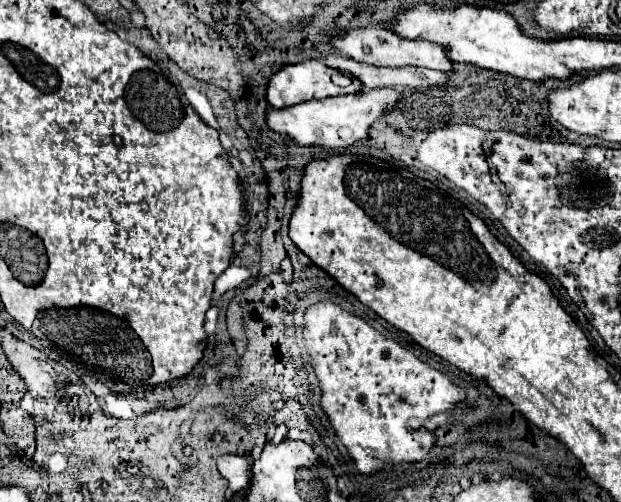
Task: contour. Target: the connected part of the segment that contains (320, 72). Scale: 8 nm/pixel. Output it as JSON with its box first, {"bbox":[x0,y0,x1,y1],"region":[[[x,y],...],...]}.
{"bbox":[266,60,362,108],"region":[[[306,60],[306,62],[300,62],[300,64],[286,64],[284,68],[280,68],[270,78],[268,88],[266,88],[266,100],[274,108],[288,108],[292,104],[308,102],[312,98],[330,98],[330,96],[360,92],[360,88],[362,88],[360,80],[350,78],[350,84],[338,86],[338,84],[332,82],[332,74],[336,74],[336,70],[334,68],[328,68],[324,62],[318,62],[318,60]]]}

